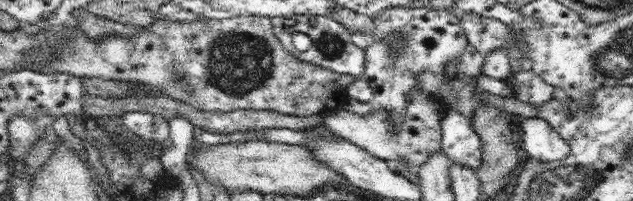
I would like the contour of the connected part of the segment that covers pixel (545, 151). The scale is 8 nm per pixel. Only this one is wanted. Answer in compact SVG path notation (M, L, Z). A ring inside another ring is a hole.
M540 116L526 118L521 127L523 148L531 158L554 162L570 154L570 145Z

